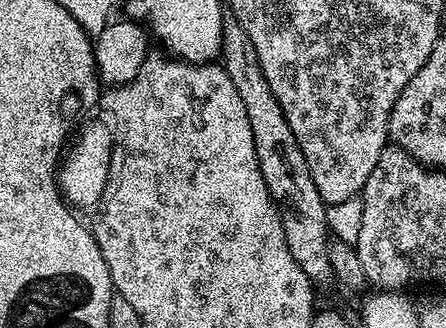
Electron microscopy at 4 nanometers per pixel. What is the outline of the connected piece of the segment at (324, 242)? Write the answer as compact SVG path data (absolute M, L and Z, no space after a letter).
M234 18L224 21L222 66L226 74L230 74L230 82L234 82L238 98L242 98L242 106L246 106L246 116L250 118L250 126L254 130L254 146L262 178L276 204L290 254L294 254L294 262L302 266L302 274L306 274L310 283L314 286L331 285L334 277L328 253L328 205L324 203L322 194L318 194L318 186L314 186L314 178L310 175L310 166L306 166L306 154L302 154L302 146L298 146L298 138L294 138L294 130L290 130L290 122L286 122L286 114L282 114L282 106L278 106L278 98L274 98L270 82L266 82L266 74L262 74L262 62L258 62L258 50L254 50L250 34L246 34Z

